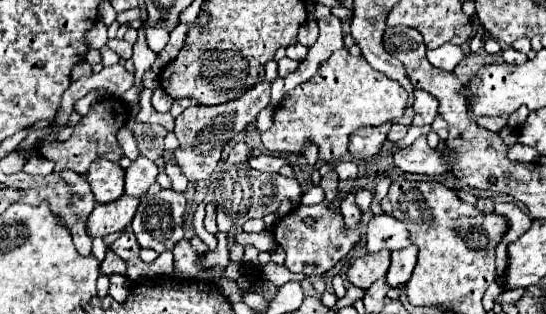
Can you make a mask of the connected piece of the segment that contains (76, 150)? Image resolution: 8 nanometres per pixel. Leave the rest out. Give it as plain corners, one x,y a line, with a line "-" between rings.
105,97
101,101
95,101
91,105
89,115
81,117
79,123
73,127
73,133
71,133
71,137
67,141
61,141
61,143
41,143
39,145
39,155
55,163
55,173
69,169
69,171
75,171
79,175
85,175
89,171
89,165
95,159
101,159
101,157
119,163
119,159
123,157
123,151
121,151
115,135
125,125
127,119
129,119
129,111
125,109
121,99

